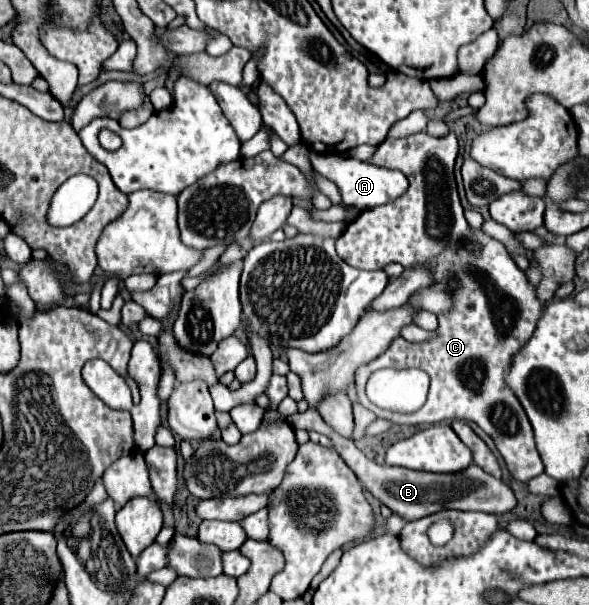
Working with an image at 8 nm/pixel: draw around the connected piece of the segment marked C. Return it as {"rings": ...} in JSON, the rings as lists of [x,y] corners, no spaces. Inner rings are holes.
{"rings":[[[417,132],[417,134],[411,134],[407,138],[397,138],[397,140],[387,138],[377,148],[371,162],[373,164],[391,164],[391,168],[407,174],[411,186],[395,202],[389,202],[385,206],[377,206],[373,210],[363,210],[345,228],[345,232],[337,238],[337,254],[349,266],[361,270],[379,270],[390,262],[399,262],[405,268],[429,268],[435,276],[433,284],[441,284],[441,282],[449,280],[447,294],[453,300],[451,310],[437,316],[439,326],[437,326],[435,338],[429,338],[425,342],[407,342],[405,338],[397,336],[381,356],[377,356],[375,360],[371,360],[365,366],[361,366],[357,370],[357,376],[355,376],[357,392],[359,392],[361,404],[367,410],[371,410],[377,418],[385,418],[393,424],[417,426],[417,424],[435,424],[435,422],[449,420],[449,418],[451,420],[459,418],[459,420],[475,422],[483,432],[487,432],[493,438],[493,442],[495,442],[499,454],[503,456],[511,476],[519,482],[529,482],[543,472],[543,462],[537,454],[535,440],[533,440],[533,428],[531,428],[531,424],[525,416],[525,410],[517,402],[517,396],[513,396],[513,392],[505,386],[505,370],[507,370],[513,354],[517,352],[517,348],[521,348],[529,340],[529,336],[533,334],[543,306],[535,296],[535,288],[529,284],[523,270],[519,270],[515,266],[515,260],[505,250],[505,246],[501,242],[493,240],[491,236],[483,234],[481,230],[473,230],[467,224],[467,220],[463,216],[461,202],[459,202],[459,194],[457,194],[455,176],[453,176],[455,158],[457,158],[457,136],[455,136],[455,132],[449,132],[445,138],[433,138],[427,132]],[[467,242],[477,244],[479,250],[475,250],[475,252],[469,250]],[[415,366],[421,368],[423,372],[427,372],[429,378],[431,378],[429,396],[427,396],[427,402],[423,404],[421,410],[417,410],[413,414],[397,414],[397,412],[377,408],[375,404],[369,402],[369,398],[365,396],[365,384],[375,370],[379,370],[379,368],[401,370],[401,368],[415,368]]]}

